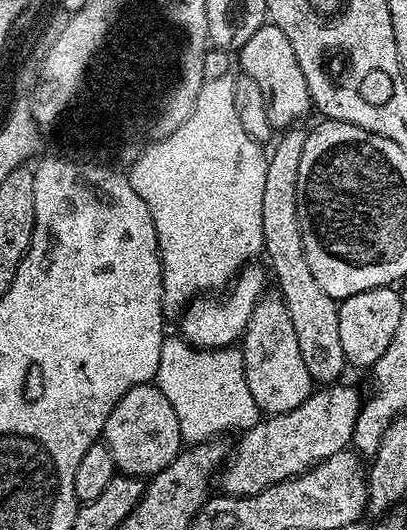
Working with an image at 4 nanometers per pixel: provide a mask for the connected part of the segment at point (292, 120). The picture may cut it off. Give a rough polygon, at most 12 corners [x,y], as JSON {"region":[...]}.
{"region":[[265,24],[238,51],[273,131],[313,109],[290,40]]}

